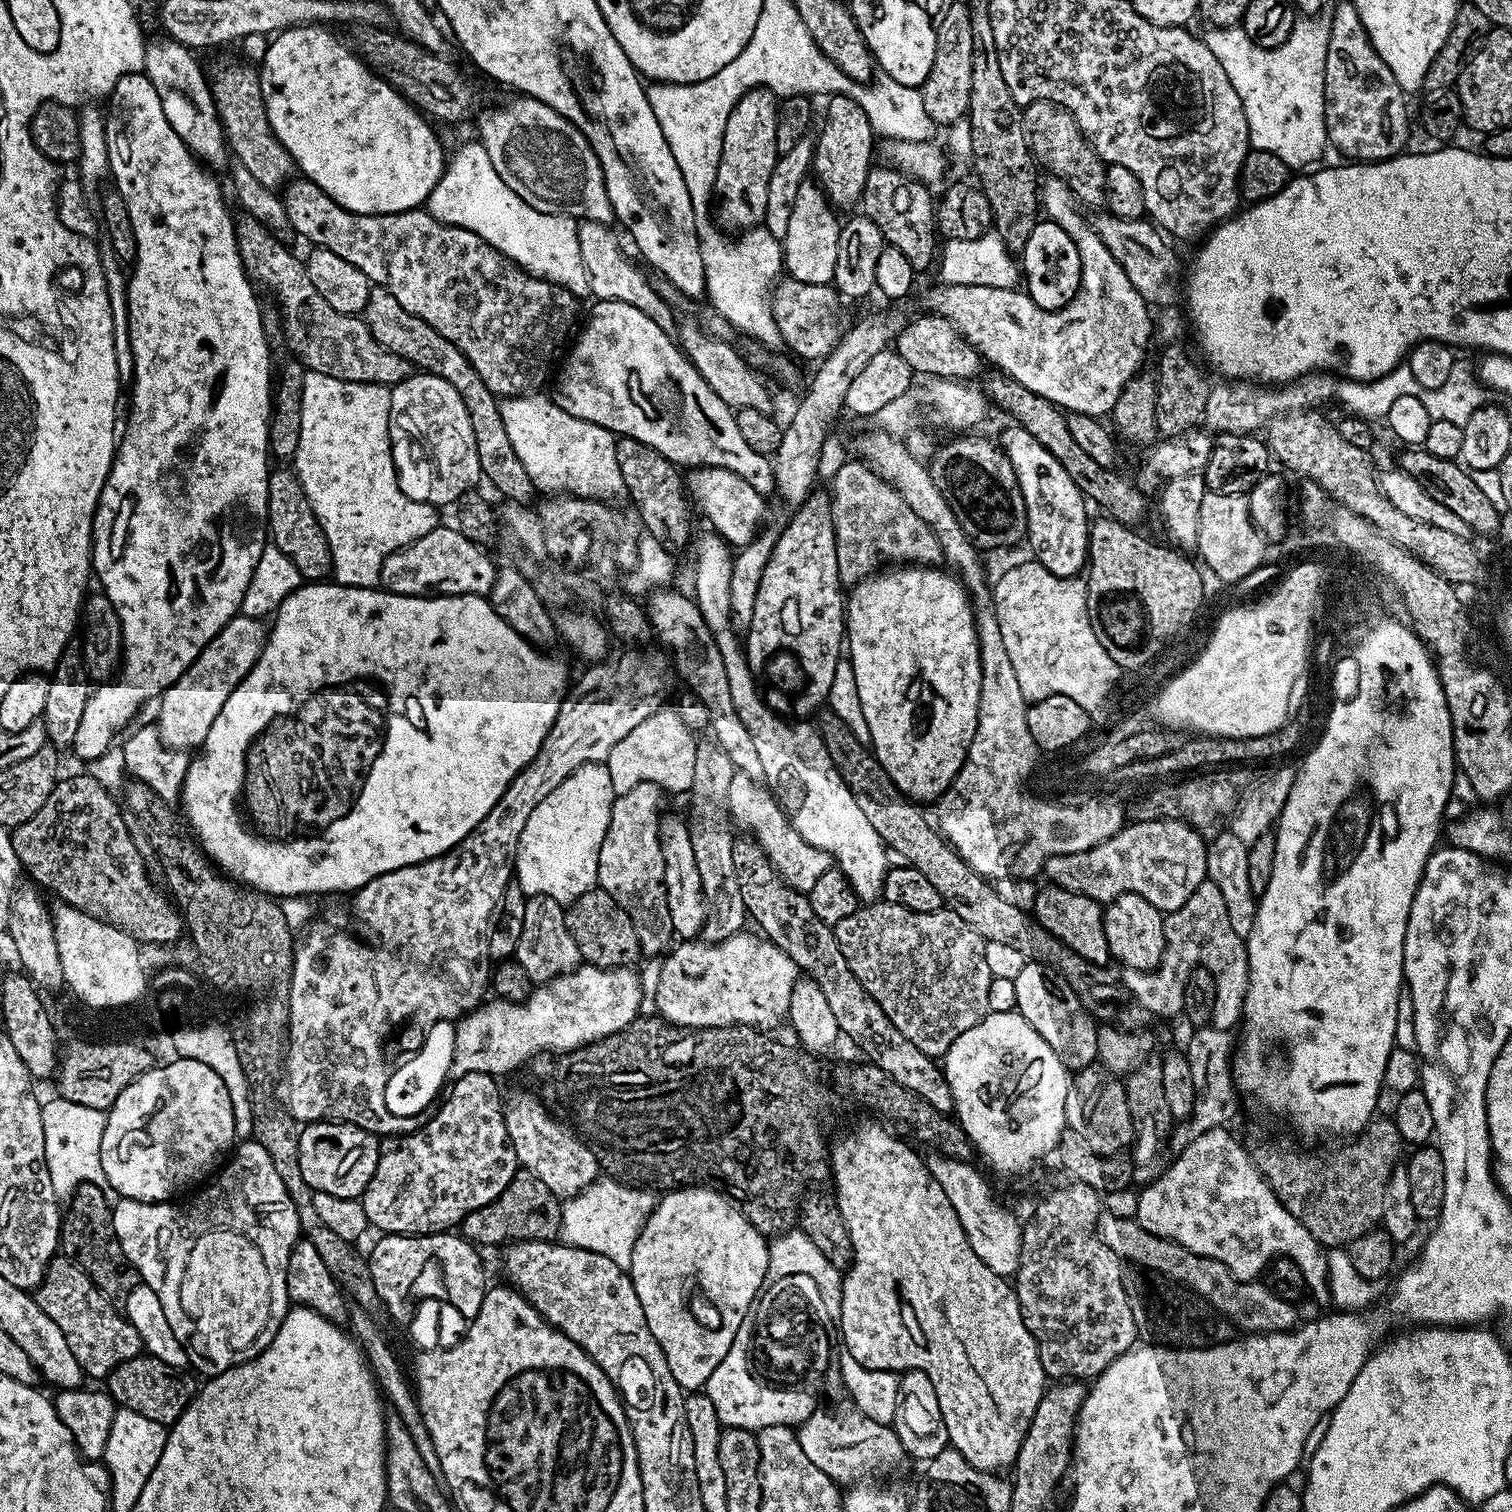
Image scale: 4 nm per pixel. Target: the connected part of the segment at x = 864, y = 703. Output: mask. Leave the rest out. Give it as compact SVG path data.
M900 566L895 570L884 570L867 580L861 580L851 589L852 596L850 592L846 600L846 652L847 655L852 655L852 680L856 683L860 712L864 715L865 726L868 727L867 739L870 741L870 748L877 762L886 770L886 774L890 774L896 789L913 802L921 802L920 800L935 802L952 785L958 770L964 765L964 759L968 756L970 742L974 738L974 730L978 722L982 666L972 602L959 579L951 571L939 572L940 570L936 566Z

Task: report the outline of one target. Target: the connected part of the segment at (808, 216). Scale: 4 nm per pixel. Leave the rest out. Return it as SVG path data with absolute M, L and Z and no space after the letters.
M805 182L794 198L794 210L790 214L790 230L786 230L782 241L783 267L787 275L798 282L832 284L834 258L838 258L838 238L841 221L836 220L833 205L823 191L812 182Z

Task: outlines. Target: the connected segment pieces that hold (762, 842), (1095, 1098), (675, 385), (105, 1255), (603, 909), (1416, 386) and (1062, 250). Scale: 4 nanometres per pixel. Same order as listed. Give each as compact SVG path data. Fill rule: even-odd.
M735 771L730 783L728 811L733 821L741 820L749 824L756 833L754 838L768 860L775 866L784 881L799 892L807 894L814 888L814 882L822 878L833 867L834 861L827 852L810 846L792 827L792 821L782 809L776 805L776 800L763 788L763 783L750 778L744 772Z
M1099 1062L1079 1069L1068 1082L1064 1123L1078 1130L1078 1134L1086 1138L1087 1144L1098 1150L1098 1154L1115 1156L1123 1153L1134 1140L1124 1080Z
M596 300L593 305L592 313L589 314L588 321L585 322L584 329L581 330L580 337L576 340L576 345L569 350L568 357L565 358L564 365L560 368L560 377L556 380L554 399L559 408L566 410L566 414L570 414L574 418L602 426L617 437L629 436L634 438L638 442L658 450L658 454L662 454L671 464L683 466L688 470L702 467L724 467L744 478L754 490L763 494L771 493L775 489L773 461L760 452L750 450L750 446L746 446L746 438L742 438L741 432L738 431L735 411L729 408L726 402L722 402L722 398L718 398L718 394L714 394L714 390L710 390L710 386L702 378L702 374L698 374L698 370L693 366L691 360L681 351L678 344L675 344L677 341L664 333L657 322L651 321L637 307L630 306L624 301Z
M97 1184L75 1185L71 1193L72 1201L63 1209L63 1220L60 1224L60 1243L63 1255L73 1259L80 1265L100 1291L108 1294L111 1288L116 1288L124 1280L124 1271L129 1271L130 1265L112 1225L113 1205L108 1204L105 1189Z
M600 887L591 888L582 894L574 903L567 905L564 917L566 930L580 951L583 963L593 964L599 968L627 968L641 959L642 953L638 934L634 934L634 922L630 922L630 914L610 898Z
M1458 358L1456 360L1453 369L1450 370L1450 378L1447 379L1442 387L1424 388L1422 384L1418 382L1417 378L1414 377L1414 373L1411 372L1408 365L1401 364L1390 374L1384 375L1380 379L1369 381L1366 385L1359 388L1362 389L1354 393L1350 398L1351 411L1355 415L1362 416L1367 420L1387 417L1390 407L1393 406L1397 398L1419 396L1433 421L1451 422L1454 425L1464 427L1468 424L1470 416L1480 408L1487 399L1487 391L1476 375L1473 363L1471 366L1464 358Z
M1036 222L1022 253L1022 276L1028 279L1027 293L1038 306L1055 310L1067 305L1069 299L1080 289L1080 250L1076 243L1062 230L1062 226L1051 222Z

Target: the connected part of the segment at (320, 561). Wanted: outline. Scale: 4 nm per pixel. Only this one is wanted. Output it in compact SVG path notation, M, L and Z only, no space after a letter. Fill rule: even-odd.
M288 466L276 467L268 474L268 531L271 543L297 567L305 581L327 581L332 576L332 547L326 542L320 519L314 514L295 471Z

